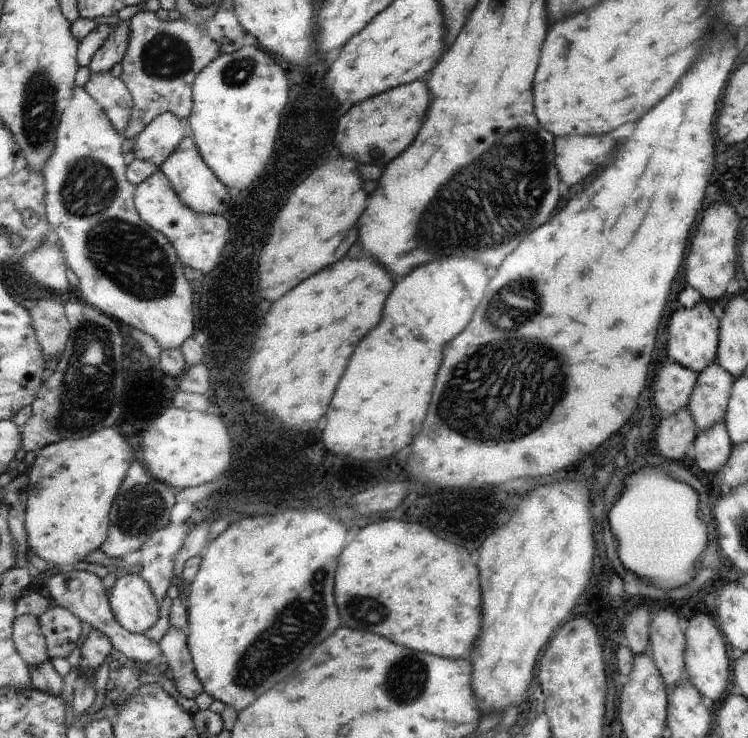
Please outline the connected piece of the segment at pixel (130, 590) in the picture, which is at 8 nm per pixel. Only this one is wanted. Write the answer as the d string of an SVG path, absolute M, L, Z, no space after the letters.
M138 572L120 574L109 595L115 618L129 631L144 634L159 622L158 598Z

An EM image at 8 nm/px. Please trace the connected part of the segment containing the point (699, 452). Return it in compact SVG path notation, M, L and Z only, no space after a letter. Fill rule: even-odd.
M717 422L711 424L707 430L698 430L690 450L695 464L703 472L716 474L723 468L724 462L727 462L732 445L725 425Z

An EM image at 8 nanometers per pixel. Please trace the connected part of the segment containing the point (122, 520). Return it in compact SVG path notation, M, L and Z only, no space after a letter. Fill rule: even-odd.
M134 461L127 470L126 481L119 490L110 515L109 538L100 550L109 558L121 558L126 554L140 551L143 544L155 531L167 528L171 524L171 510L175 508L176 490L147 470L143 461Z

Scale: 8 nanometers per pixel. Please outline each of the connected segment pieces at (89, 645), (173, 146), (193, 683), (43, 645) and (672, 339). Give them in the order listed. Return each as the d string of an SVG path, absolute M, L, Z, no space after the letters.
M93 628L89 630L81 646L79 666L76 670L78 678L95 678L97 669L113 648L111 638L107 634Z
M178 114L158 116L132 141L134 158L161 166L179 148L187 136L187 126Z
M169 625L166 633L158 641L165 658L165 668L173 678L174 686L181 696L197 698L205 692L203 683L199 680L194 665L193 655L187 644L187 631Z
M35 616L16 618L14 642L17 652L29 666L39 666L49 661L48 646L39 618Z
M702 299L701 302L695 303L695 306L679 308L669 316L666 357L694 373L703 370L703 366L709 366L716 358L718 319L711 313L710 307L711 305Z

